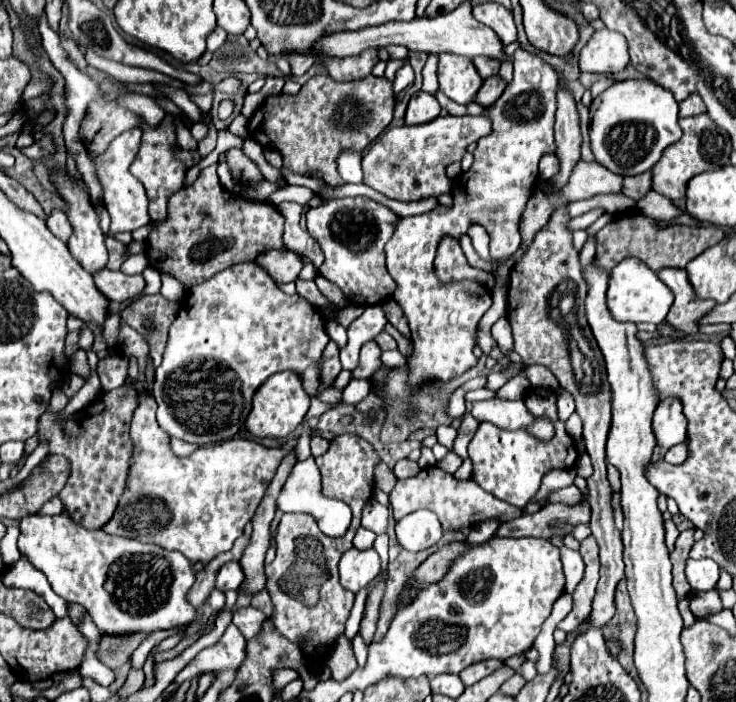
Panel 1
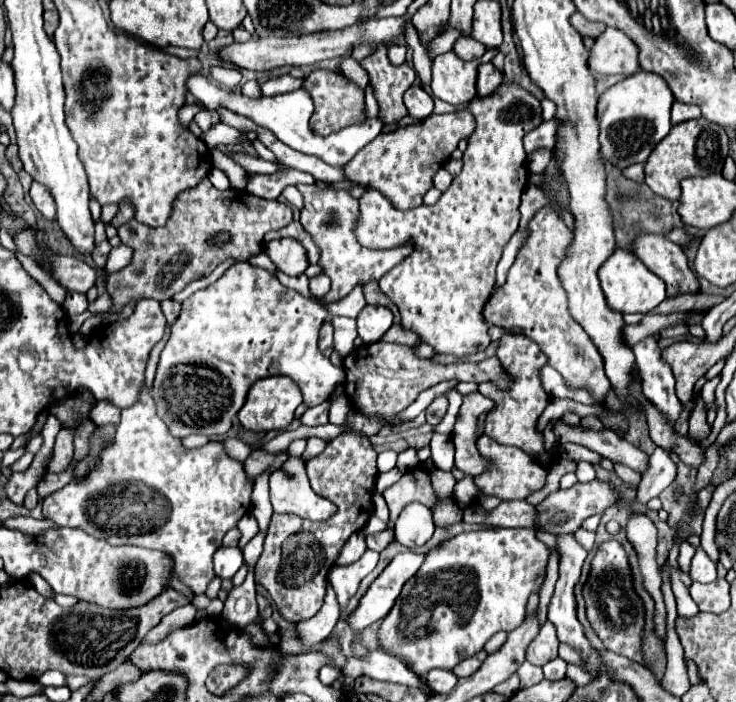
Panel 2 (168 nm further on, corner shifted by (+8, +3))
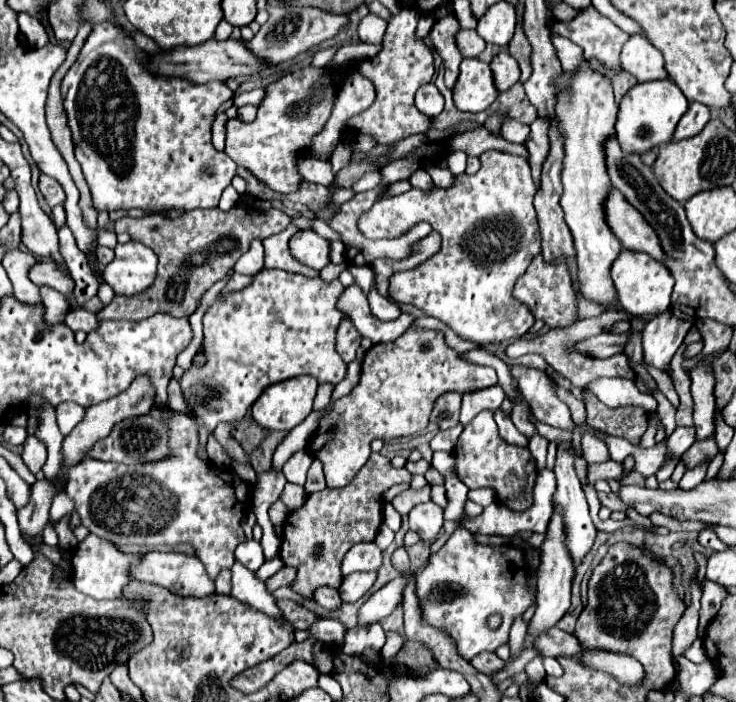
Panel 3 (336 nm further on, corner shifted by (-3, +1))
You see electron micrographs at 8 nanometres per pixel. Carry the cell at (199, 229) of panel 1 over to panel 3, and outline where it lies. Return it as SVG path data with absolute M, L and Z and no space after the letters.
M234 205L230 211L222 211L220 207L214 209L194 209L184 213L178 219L166 219L166 217L124 217L120 221L116 221L116 233L128 233L132 241L140 241L144 245L148 245L156 255L158 255L158 275L154 279L154 283L144 289L142 293L136 293L132 297L126 295L114 295L112 303L106 305L100 313L96 313L98 321L110 321L110 319L126 319L126 321L140 321L146 319L150 315L154 315L156 311L174 315L174 317L190 317L196 311L196 305L200 301L200 297L204 295L206 289L210 289L216 281L224 279L226 273L234 267L234 263L240 259L242 253L246 253L250 249L250 243L254 239L264 241L270 235L276 235L280 231L284 231L288 225L292 223L292 217L286 215L280 209L256 209L250 205Z

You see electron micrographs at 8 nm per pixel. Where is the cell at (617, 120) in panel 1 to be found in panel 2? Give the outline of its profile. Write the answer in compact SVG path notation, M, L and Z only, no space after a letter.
M637 71L631 77L609 87L597 105L597 117L601 125L601 155L619 169L633 163L645 163L653 147L671 131L671 105L673 93L665 79L657 73Z

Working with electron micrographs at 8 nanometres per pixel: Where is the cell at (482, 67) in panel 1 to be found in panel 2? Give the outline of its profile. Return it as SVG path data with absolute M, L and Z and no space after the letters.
M459 37L453 45L453 51L457 53L457 57L461 57L463 61L473 61L479 59L485 53L485 45L477 43L471 37Z

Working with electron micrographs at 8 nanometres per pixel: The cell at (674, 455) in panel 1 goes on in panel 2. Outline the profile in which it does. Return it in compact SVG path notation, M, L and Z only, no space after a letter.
M657 447L655 453L649 457L649 469L641 475L641 481L637 485L637 495L635 495L637 503L645 505L649 499L657 497L665 487L673 483L675 475L677 475L675 463L661 447Z

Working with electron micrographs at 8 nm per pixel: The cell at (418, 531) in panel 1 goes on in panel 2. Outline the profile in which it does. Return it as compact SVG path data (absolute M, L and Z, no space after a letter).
M409 503L397 523L395 523L395 539L413 549L413 547L421 547L423 543L427 543L433 535L435 527L433 527L433 517L431 517L431 509L421 505L421 503Z

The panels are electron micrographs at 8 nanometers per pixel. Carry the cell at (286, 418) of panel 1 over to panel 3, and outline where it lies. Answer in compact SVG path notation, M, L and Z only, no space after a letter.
M310 375L270 385L252 405L254 421L268 431L294 429L312 411L316 387Z

